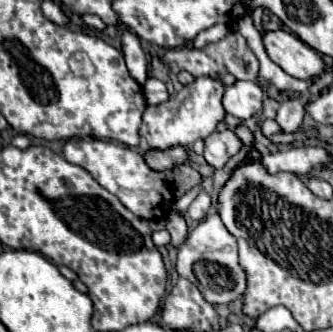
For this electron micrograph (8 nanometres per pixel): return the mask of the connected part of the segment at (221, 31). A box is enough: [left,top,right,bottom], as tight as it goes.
[193,23,229,47]

